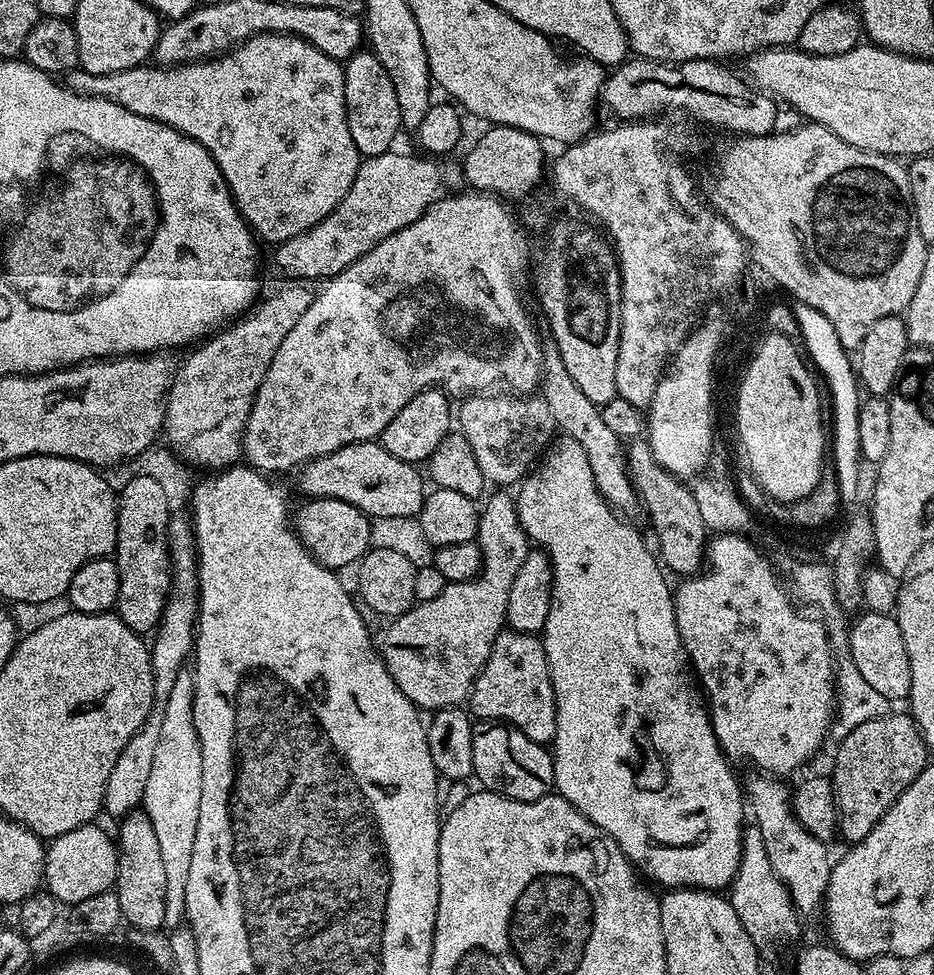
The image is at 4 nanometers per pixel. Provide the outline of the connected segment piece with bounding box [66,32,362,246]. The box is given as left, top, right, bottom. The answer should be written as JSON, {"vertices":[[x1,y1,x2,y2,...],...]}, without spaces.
{"vertices":[[261,32,258,36,251,36,248,40,236,45,235,48,218,56,213,56,211,60,196,60,192,64,177,64,175,66,151,66,147,63,138,65,130,70,118,70,114,74,90,74,83,70,69,72,66,76,67,87,73,92,80,92,83,96,101,96,110,102,118,102,118,106,126,106,134,114,142,114,151,120,160,120,163,124,171,124,182,134,193,136,218,162,218,170,222,170,222,178,232,191,232,198,236,201,236,208,240,211,244,221,261,241,269,240,272,246,279,246,285,240,294,238,306,230,310,230,342,198,346,198,346,190,354,182,354,174,360,169,361,154,356,148,356,137,353,125,348,125,350,113,346,106,346,94,344,93,344,69,345,65,341,61,330,58,322,54,310,42,306,42,301,36,288,36,284,32]]}

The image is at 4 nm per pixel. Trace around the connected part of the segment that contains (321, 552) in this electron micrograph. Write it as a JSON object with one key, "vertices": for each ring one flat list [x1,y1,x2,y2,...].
{"vertices":[[312,498,294,512,294,531,306,550,322,566,333,570,351,569,368,553,371,544,372,521,358,506,341,500]]}

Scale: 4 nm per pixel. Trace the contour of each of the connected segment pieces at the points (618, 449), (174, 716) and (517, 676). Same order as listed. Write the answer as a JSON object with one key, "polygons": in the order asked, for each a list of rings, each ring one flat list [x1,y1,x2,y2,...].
{"polygons":[[[554,346,549,347,544,354,542,398,546,406,550,406,550,414,554,414,557,429,563,435,574,438,574,442,578,442,578,446,586,450,586,458,590,458,590,470,594,474,594,482,600,493,604,495,604,499,616,510,637,507,636,488,628,476,626,448,621,437,616,436,614,430,607,428,606,422,602,422,600,405,590,402,590,398,586,398,586,394,582,394,582,389,574,383,574,378,566,374,562,354]],[[181,670,174,678,170,698,162,705,162,730,158,734,158,747,154,753,154,766,146,782,142,811,150,818,154,834,158,837,158,851,162,853,162,866,166,870,166,914,163,927,171,930,181,927,185,919,186,878,190,874,190,854,194,854,194,838,198,834,198,806,202,802,202,750,198,730,194,730,194,690,196,678,191,671]],[[501,631,484,669,476,675,470,697,471,711,488,722,512,724,526,738,545,746,556,738,556,699,544,653,544,642,530,632]]]}

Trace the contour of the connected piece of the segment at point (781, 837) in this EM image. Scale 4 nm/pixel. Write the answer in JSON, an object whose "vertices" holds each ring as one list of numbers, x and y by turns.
{"vertices":[[756,774,746,784,746,804,756,815,755,827,761,834,765,857,769,860,772,872,784,881,792,896,792,905,797,913,812,912,821,907,828,878,832,873,833,861,828,860,828,847,825,841,814,838,798,822,790,803,790,788,783,779,771,774]]}

